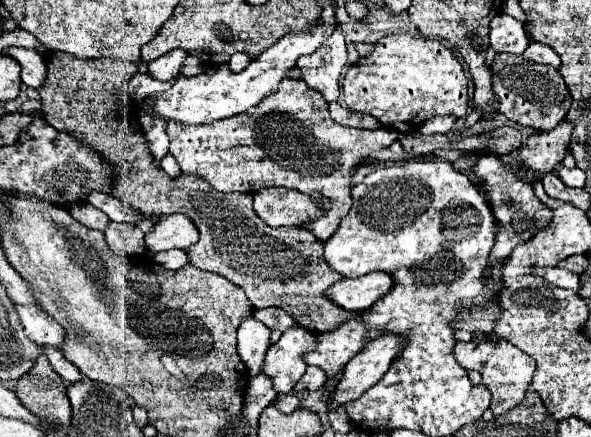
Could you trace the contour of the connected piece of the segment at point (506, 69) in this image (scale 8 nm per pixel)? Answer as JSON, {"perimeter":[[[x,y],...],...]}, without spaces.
{"perimeter":[[[499,53],[491,65],[491,71],[493,91],[499,97],[499,113],[515,123],[539,131],[551,131],[563,121],[567,111],[571,109],[571,93],[567,85],[563,85],[563,77],[555,67],[525,61],[523,55]]]}

